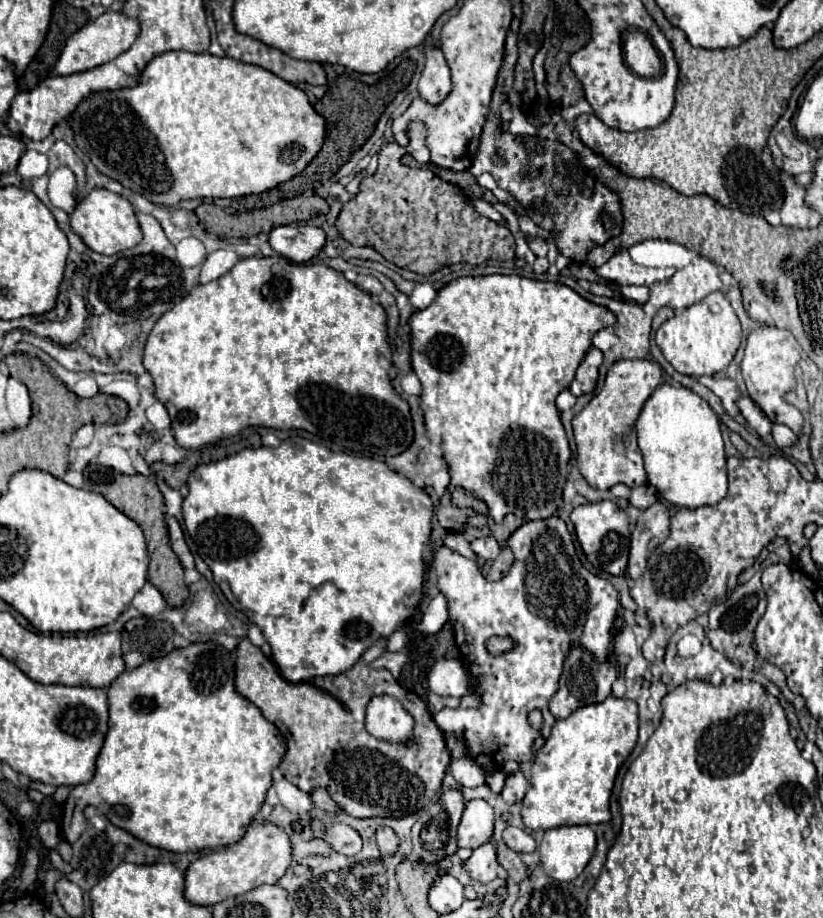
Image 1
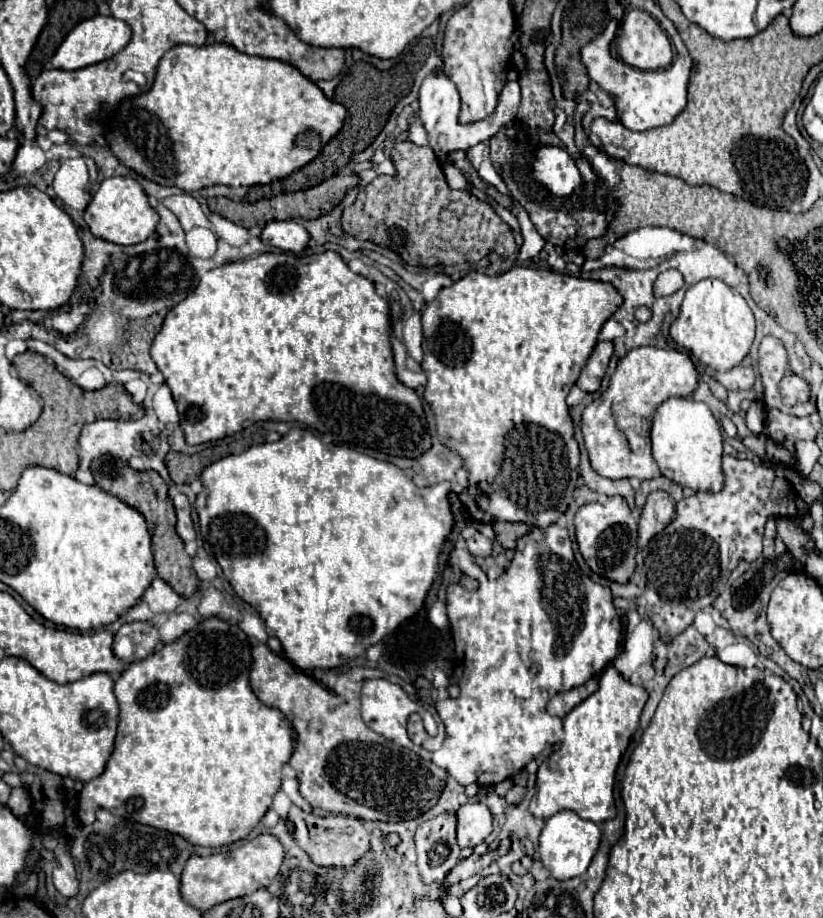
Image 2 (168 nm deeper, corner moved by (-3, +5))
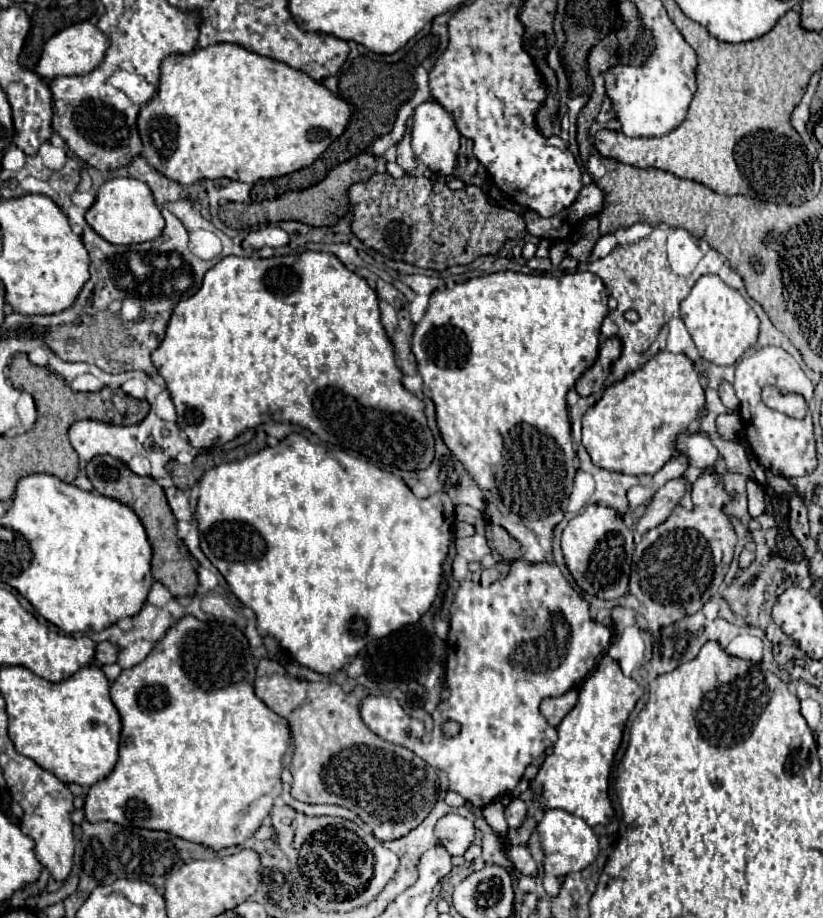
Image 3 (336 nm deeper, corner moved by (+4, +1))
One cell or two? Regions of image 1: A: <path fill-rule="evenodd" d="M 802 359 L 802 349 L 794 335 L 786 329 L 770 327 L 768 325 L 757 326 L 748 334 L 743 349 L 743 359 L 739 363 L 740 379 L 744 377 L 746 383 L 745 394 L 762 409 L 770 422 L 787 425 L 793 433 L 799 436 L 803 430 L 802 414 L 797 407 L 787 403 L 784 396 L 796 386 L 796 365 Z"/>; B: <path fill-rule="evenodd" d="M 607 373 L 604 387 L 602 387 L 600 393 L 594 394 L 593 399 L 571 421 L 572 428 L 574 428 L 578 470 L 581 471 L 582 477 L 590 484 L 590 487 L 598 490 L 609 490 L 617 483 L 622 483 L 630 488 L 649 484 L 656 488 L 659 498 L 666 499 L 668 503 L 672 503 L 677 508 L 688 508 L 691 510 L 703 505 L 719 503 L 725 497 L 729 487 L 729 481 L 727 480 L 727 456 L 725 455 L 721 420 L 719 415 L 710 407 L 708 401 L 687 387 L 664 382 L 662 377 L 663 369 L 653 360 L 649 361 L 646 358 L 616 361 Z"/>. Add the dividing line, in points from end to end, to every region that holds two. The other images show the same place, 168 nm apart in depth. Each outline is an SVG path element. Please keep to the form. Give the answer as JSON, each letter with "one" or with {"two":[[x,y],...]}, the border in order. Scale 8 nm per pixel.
{"A":"one","B":{"two":[[663,382],[643,403],[634,424],[636,443],[643,460],[647,483]]}}

